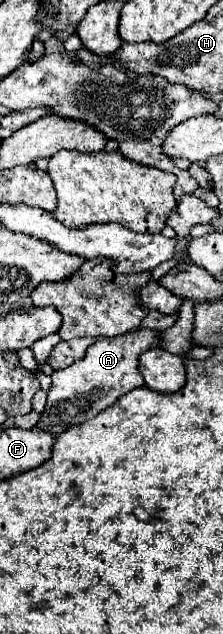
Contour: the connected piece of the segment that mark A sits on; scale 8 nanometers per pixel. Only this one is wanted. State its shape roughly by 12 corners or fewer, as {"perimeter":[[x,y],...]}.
{"perimeter":[[158,331],[96,339],[52,375],[38,429],[60,435],[142,387]]}

